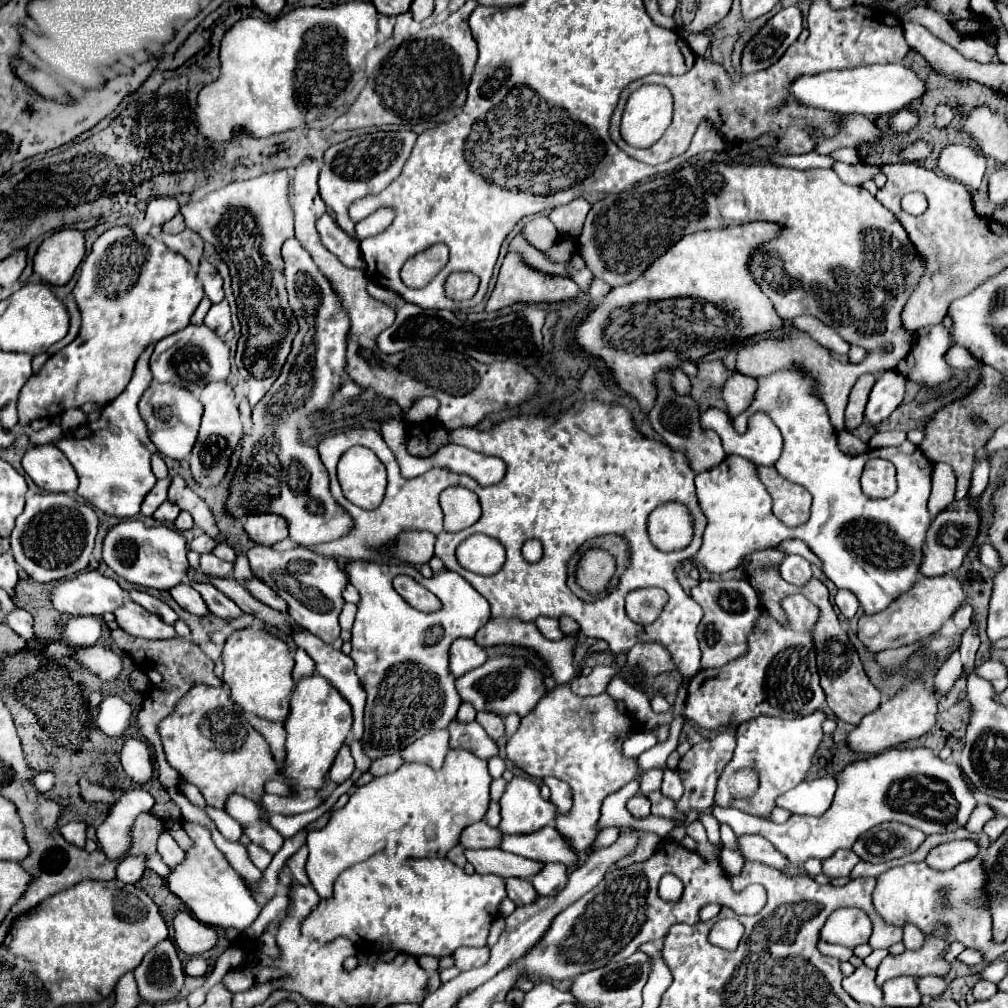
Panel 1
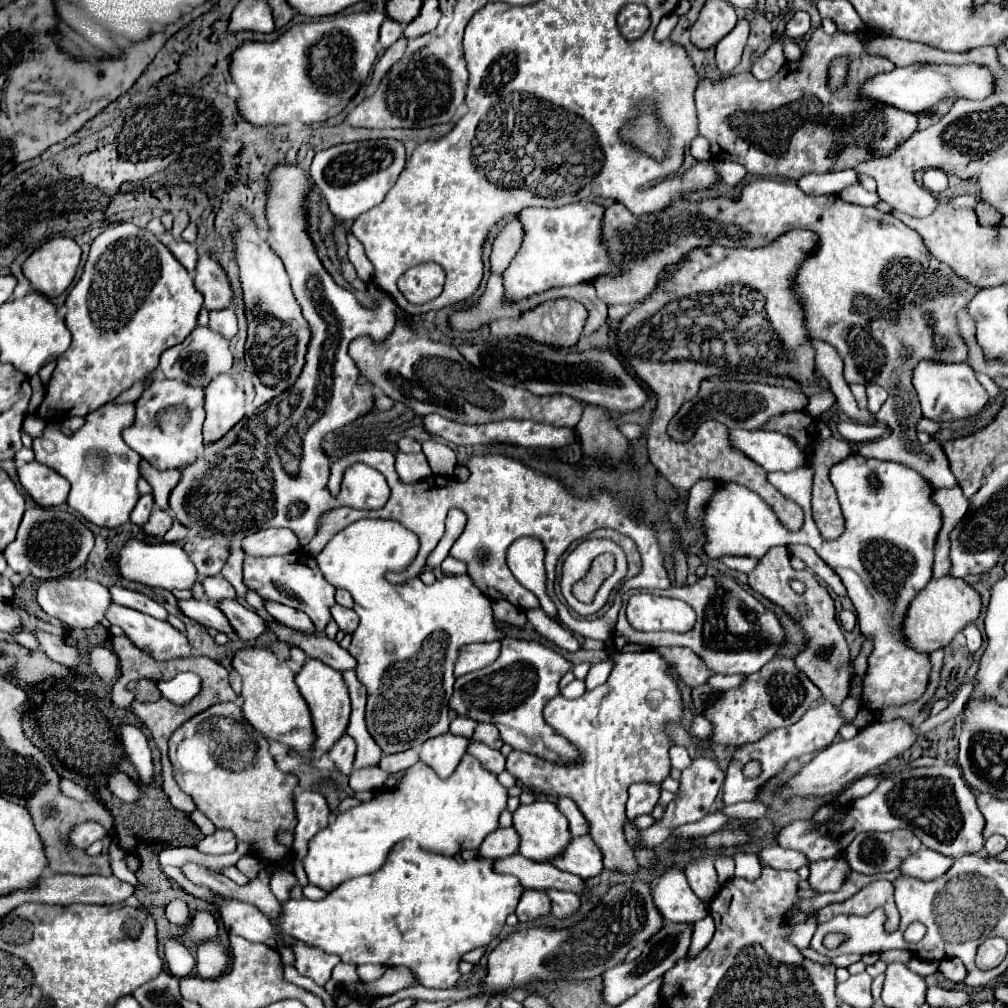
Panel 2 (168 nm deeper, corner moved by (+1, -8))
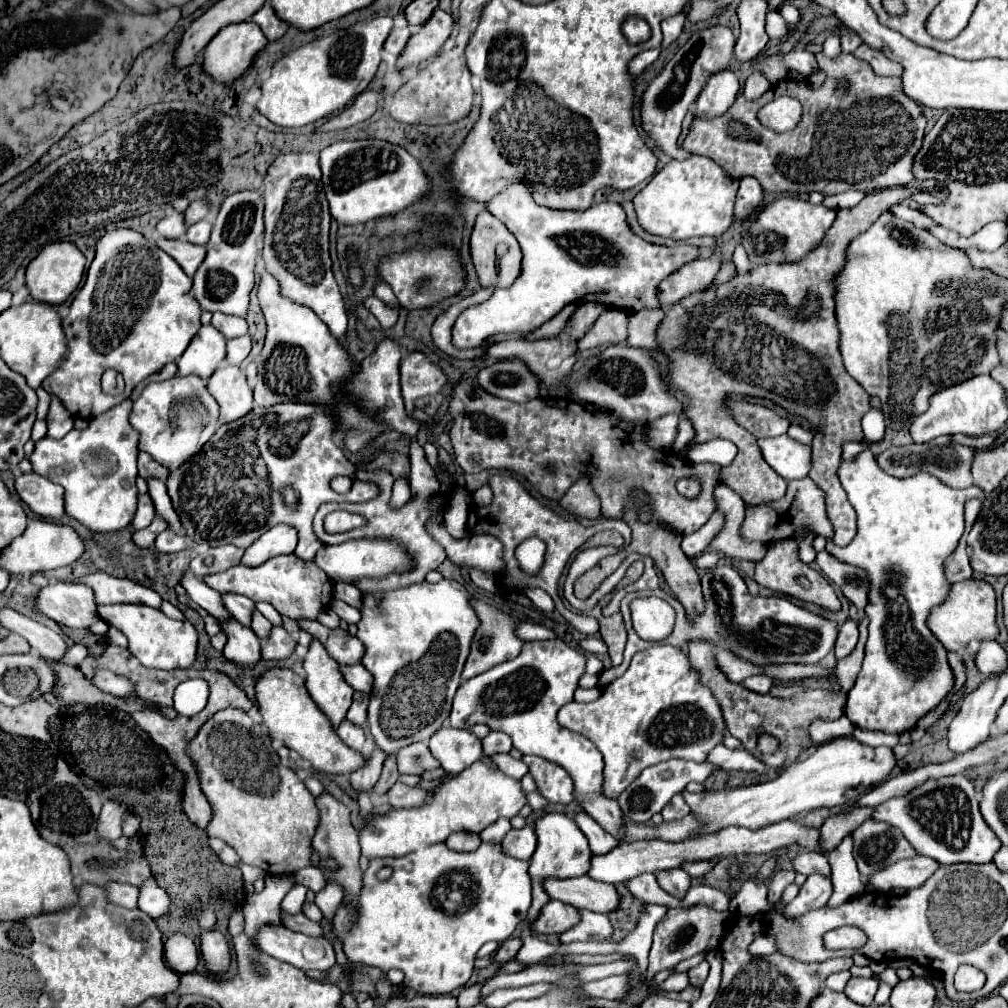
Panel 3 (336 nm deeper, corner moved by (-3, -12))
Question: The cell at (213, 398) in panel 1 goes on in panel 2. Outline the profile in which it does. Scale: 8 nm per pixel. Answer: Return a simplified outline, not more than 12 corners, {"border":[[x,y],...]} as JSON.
{"border":[[229,374],[205,388],[203,446],[245,416],[243,390]]}

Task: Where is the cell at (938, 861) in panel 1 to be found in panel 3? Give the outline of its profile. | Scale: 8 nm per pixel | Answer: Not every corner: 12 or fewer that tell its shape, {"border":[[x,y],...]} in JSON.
{"border":[[927,856],[899,860],[867,880],[881,892],[921,886],[939,864]]}

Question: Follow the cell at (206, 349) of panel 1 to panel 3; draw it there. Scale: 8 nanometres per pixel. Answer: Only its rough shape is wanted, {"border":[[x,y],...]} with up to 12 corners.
{"border":[[201,326],[177,374],[209,378],[225,360],[225,338]]}

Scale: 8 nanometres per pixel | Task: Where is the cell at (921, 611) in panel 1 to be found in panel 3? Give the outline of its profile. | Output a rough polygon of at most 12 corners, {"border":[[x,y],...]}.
{"border":[[957,582],[931,612],[931,632],[957,652],[995,640],[995,590]]}

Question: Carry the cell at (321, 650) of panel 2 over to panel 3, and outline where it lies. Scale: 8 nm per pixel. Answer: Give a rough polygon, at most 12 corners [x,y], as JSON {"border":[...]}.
{"border":[[341,666],[355,692],[371,694],[373,678],[359,666]]}

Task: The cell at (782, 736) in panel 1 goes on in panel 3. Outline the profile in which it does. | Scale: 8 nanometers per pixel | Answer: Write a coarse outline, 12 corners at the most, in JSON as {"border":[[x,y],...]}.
{"border":[[841,716],[833,722],[815,722],[809,728],[811,746],[853,732]]}

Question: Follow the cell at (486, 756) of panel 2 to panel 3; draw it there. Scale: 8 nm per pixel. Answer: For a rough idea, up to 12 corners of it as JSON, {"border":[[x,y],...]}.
{"border":[[509,754],[491,756],[499,770],[521,780],[529,770]]}

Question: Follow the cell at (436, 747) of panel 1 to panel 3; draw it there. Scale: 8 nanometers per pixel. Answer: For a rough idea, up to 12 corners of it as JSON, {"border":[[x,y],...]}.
{"border":[[447,724],[429,748],[451,774],[483,756],[471,730]]}

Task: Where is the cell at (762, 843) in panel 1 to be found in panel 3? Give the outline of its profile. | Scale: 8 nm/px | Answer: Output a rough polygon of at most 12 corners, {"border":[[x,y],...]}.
{"border":[[799,854],[795,872],[831,876],[825,854]]}

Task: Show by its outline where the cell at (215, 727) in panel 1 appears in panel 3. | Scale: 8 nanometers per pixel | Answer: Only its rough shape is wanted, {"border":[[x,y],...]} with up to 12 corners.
{"border":[[243,710],[187,752],[205,830],[267,874],[311,866],[315,798]]}

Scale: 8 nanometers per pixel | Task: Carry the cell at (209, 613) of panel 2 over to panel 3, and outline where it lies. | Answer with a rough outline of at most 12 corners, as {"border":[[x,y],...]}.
{"border":[[234,618],[220,623],[225,658],[259,664],[261,640]]}

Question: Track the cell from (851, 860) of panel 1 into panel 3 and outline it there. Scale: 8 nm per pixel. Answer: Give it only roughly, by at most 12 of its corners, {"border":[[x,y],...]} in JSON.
{"border":[[811,874],[783,916],[797,918],[827,904],[831,878]]}

